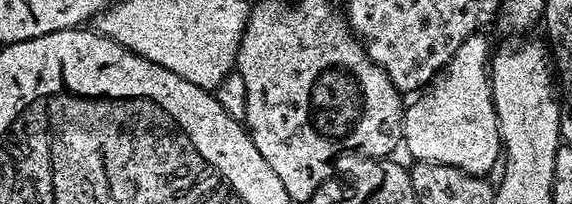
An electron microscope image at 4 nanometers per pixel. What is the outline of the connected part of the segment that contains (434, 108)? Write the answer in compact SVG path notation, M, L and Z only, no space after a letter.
M486 33L471 34L453 52L449 64L435 73L423 87L416 102L408 101L403 111L402 145L412 154L415 162L433 162L461 168L480 176L490 175L490 170L501 158L499 121L495 101L491 95L489 63L493 45Z

